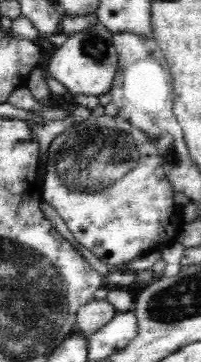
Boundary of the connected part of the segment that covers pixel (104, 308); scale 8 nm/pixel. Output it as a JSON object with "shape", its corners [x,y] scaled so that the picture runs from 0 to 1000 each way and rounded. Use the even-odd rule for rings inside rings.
{"shape":[[[453,826],[418,840],[378,873],[373,914],[438,931],[473,923],[582,867],[572,848],[532,826]]]}

